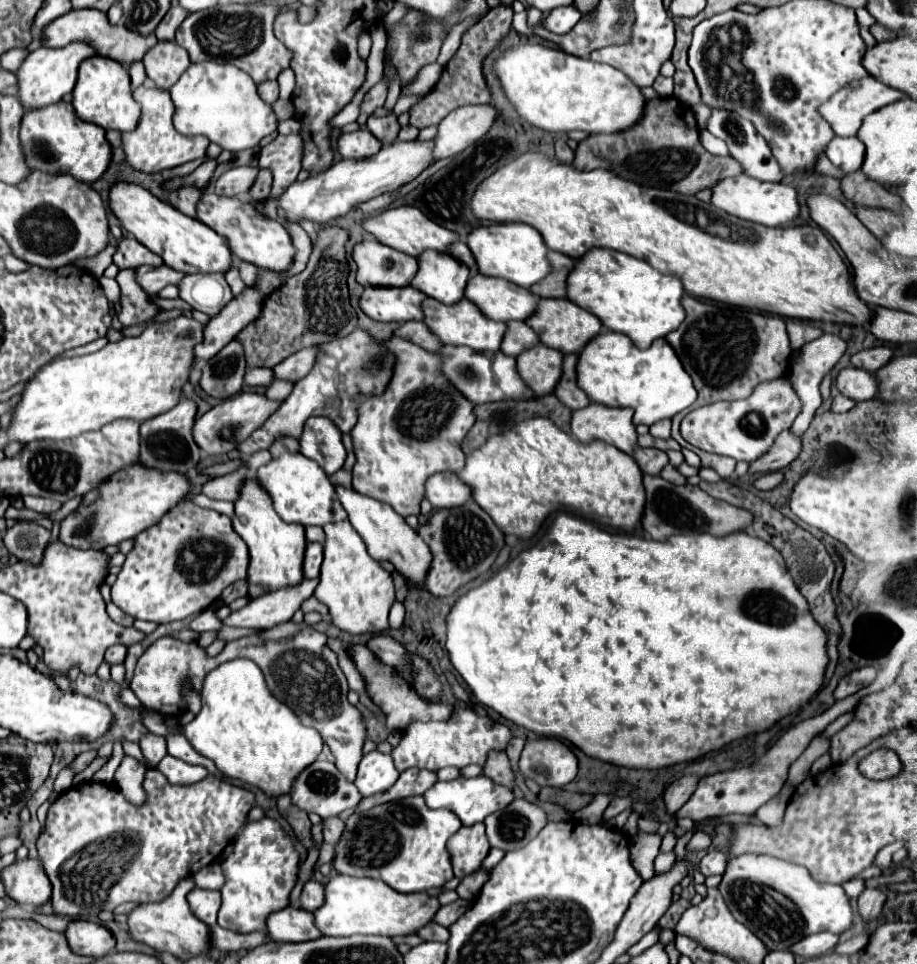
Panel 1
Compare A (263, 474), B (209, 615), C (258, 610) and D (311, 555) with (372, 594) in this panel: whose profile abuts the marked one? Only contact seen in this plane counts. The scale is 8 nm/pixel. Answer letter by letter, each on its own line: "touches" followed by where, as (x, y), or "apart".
A: touches (334, 521)
B: apart
C: touches (316, 586)
D: touches (322, 560)

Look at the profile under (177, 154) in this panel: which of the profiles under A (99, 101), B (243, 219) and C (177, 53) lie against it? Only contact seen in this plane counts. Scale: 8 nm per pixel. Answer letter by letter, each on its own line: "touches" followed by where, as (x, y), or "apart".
A: touches (139, 115)
B: apart
C: touches (157, 86)

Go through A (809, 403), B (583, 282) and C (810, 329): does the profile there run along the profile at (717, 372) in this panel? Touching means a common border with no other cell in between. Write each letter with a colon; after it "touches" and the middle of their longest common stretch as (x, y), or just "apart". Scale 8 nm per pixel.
A: touches (790, 364)
B: touches (682, 320)
C: touches (788, 335)

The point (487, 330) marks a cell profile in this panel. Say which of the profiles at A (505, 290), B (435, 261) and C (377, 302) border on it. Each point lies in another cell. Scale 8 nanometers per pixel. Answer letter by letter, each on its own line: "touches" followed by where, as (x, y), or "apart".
A: touches (484, 312)
B: touches (443, 303)
C: touches (422, 308)

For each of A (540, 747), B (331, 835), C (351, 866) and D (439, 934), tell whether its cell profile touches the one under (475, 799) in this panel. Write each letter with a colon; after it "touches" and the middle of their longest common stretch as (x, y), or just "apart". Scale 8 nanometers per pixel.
A: apart
B: apart
C: touches (443, 808)
D: apart

